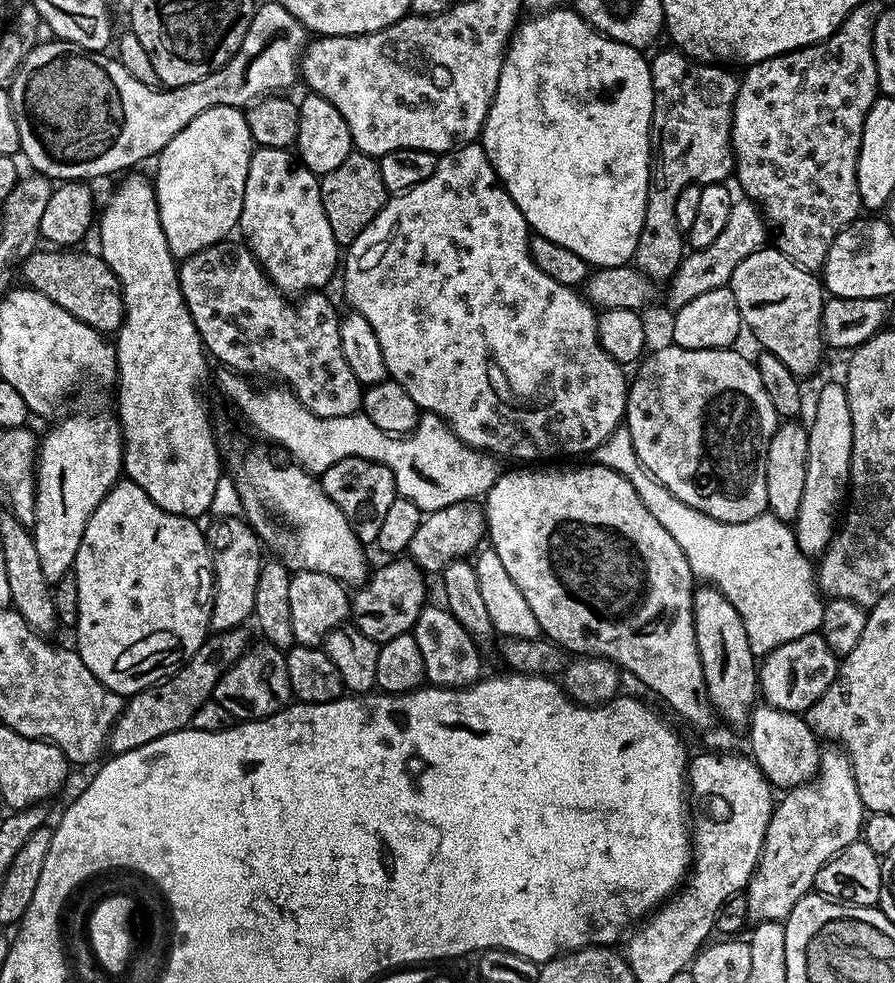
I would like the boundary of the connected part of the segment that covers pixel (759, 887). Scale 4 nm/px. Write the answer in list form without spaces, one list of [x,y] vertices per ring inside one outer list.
[[[828,746],[820,754],[820,770],[808,781],[783,793],[778,803],[773,807],[772,817],[766,830],[766,838],[762,846],[760,860],[756,864],[756,872],[748,884],[748,918],[753,925],[771,920],[785,921],[790,910],[803,896],[813,891],[818,870],[826,866],[828,860],[834,859],[842,849],[861,839],[862,829],[866,819],[866,809],[858,794],[856,779],[852,773],[852,764],[847,754],[839,747]]]

